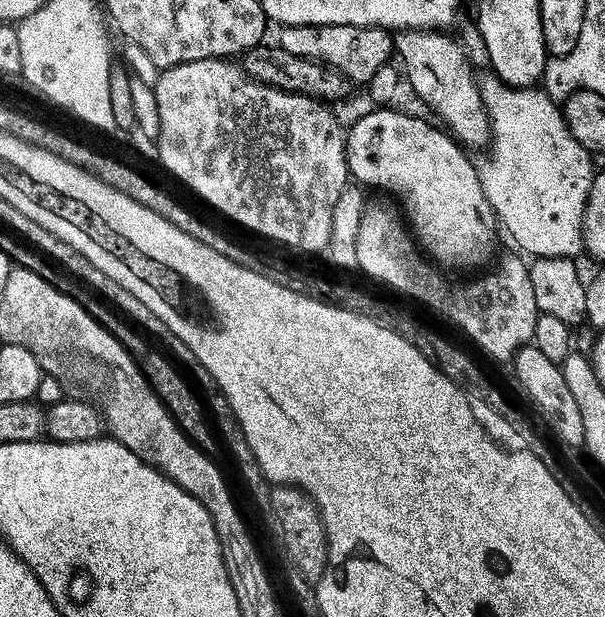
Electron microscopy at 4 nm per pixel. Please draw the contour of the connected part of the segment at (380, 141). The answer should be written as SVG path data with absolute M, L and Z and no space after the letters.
M393 109L373 110L377 111L369 111L366 115L359 116L354 121L353 128L348 128L345 137L345 160L349 166L350 176L358 184L366 188L378 187L379 190L394 195L401 202L400 210L407 211L409 215L408 219L406 213L407 226L418 248L438 268L484 268L494 258L493 246L497 243L499 224L493 206L487 201L487 193L483 193L478 164L473 164L465 156L466 148L440 126L432 127L427 120L404 115L401 111L389 111Z

